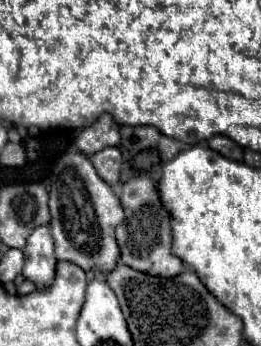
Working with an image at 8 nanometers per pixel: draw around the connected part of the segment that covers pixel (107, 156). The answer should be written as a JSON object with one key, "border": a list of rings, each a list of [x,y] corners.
{"border":[[[105,147],[103,151],[91,155],[91,163],[95,165],[99,177],[109,185],[119,183],[119,169],[121,169],[121,151],[117,147]]]}

